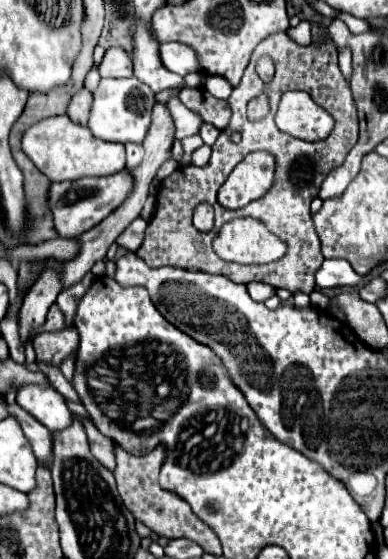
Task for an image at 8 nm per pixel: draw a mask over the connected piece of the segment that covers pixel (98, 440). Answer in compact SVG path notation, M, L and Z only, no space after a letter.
M82 417L82 423L84 423L84 429L86 429L86 433L88 433L88 441L90 441L92 455L94 455L100 463L104 463L104 465L108 467L108 471L114 471L114 469L116 469L116 455L112 453L112 451L114 451L114 445L112 445L114 441L108 439L108 437L104 437L104 435L92 425L90 419L84 419L84 417Z

